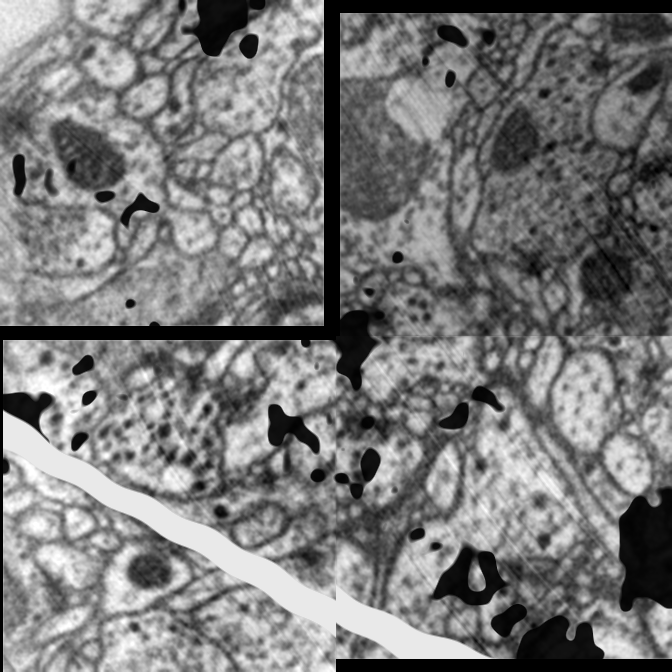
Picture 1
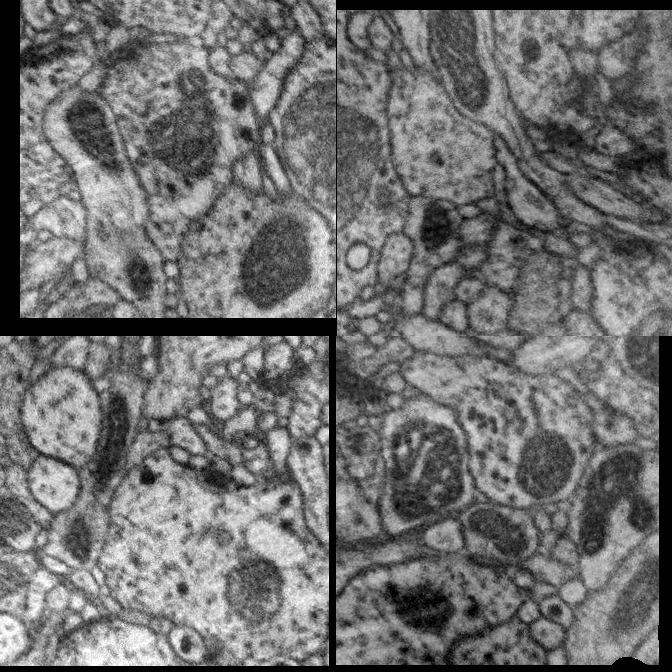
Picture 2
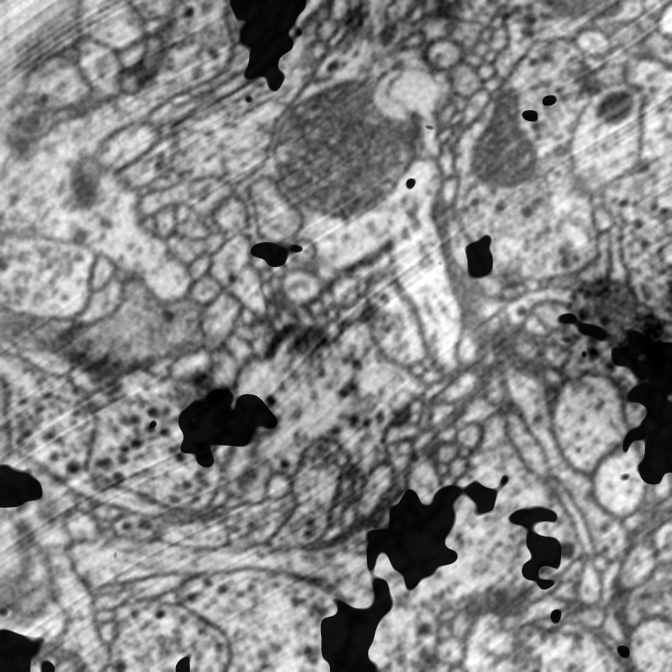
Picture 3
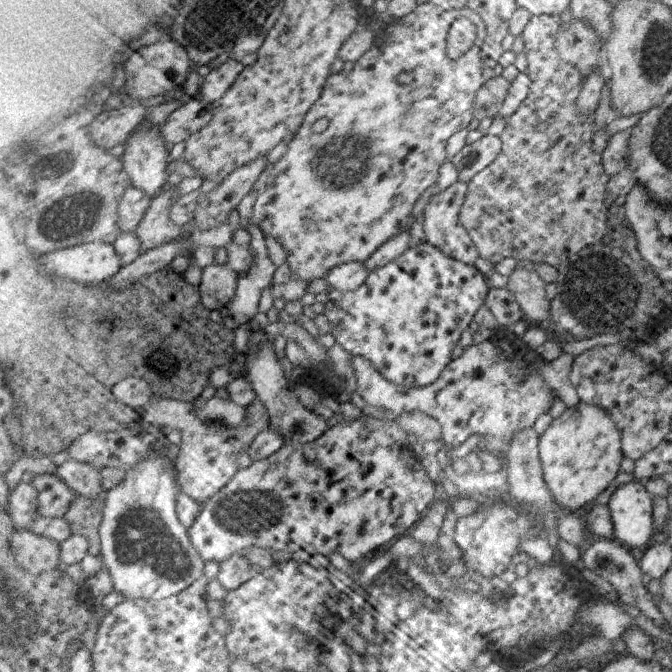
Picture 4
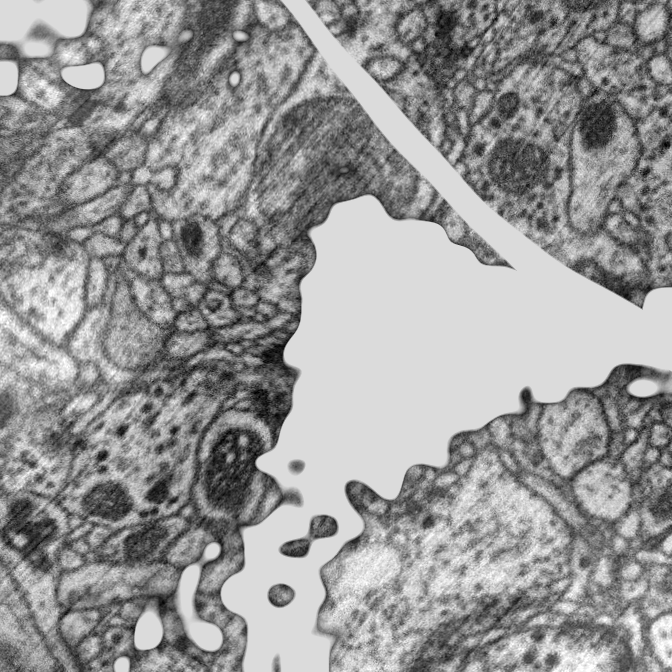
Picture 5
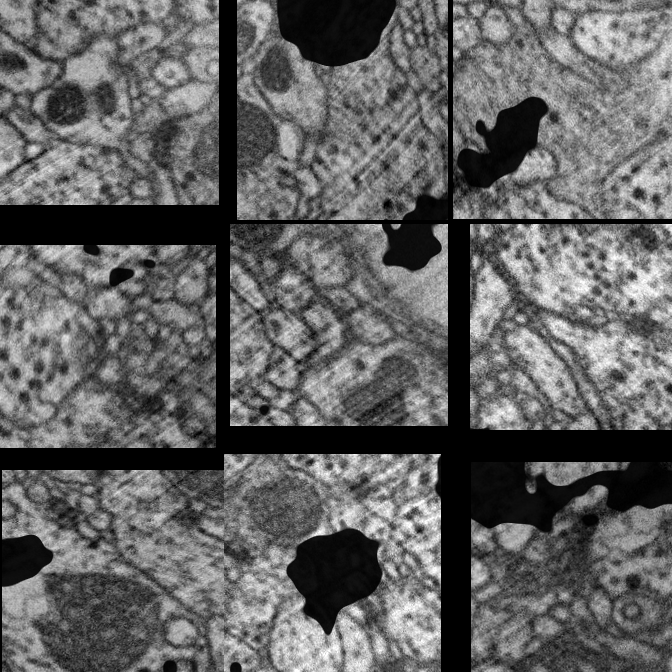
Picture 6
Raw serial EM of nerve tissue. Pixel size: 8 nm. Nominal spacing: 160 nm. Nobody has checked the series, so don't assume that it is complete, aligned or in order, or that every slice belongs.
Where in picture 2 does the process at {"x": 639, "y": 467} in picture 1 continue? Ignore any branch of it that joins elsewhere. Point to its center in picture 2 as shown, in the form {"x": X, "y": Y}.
{"x": 52, "y": 483}

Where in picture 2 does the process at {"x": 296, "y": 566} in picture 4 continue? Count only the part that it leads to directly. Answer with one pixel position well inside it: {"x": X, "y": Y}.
{"x": 387, "y": 637}

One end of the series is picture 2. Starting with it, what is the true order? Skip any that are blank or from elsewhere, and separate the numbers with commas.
2, 5, 3, 1, 6, 4

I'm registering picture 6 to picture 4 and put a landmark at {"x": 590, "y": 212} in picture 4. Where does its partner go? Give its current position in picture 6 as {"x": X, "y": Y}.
{"x": 330, "y": 206}

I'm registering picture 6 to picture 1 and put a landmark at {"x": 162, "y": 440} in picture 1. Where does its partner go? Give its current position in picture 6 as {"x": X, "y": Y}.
{"x": 88, "y": 0}

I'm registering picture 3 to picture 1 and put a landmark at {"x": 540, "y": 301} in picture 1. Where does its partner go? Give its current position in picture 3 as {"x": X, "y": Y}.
{"x": 525, "y": 310}

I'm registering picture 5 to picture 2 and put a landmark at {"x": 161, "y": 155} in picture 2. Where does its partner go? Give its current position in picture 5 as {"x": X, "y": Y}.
{"x": 538, "y": 174}

